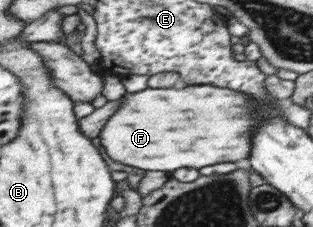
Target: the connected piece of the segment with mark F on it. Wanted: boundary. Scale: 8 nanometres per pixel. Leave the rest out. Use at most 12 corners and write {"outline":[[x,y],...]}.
{"outline":[[126,93],[100,143],[144,171],[250,155],[245,93]]}

